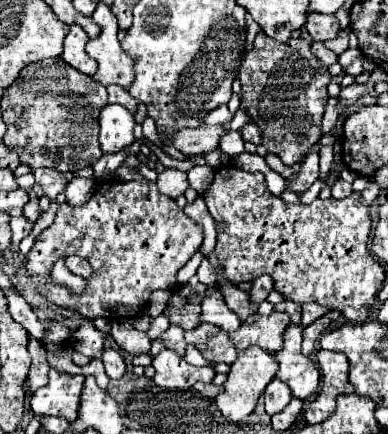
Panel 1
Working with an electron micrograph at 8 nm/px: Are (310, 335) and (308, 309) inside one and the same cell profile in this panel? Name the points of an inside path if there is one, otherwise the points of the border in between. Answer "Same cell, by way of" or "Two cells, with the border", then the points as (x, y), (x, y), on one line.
Two cells, with the border (304, 328), (307, 328), (307, 326), (313, 324), (315, 320), (318, 320), (323, 316), (329, 315)

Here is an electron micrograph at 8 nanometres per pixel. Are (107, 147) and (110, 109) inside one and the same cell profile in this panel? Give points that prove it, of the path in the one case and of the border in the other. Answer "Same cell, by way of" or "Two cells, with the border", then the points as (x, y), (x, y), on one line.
Same cell, by way of (111, 141), (109, 126)

